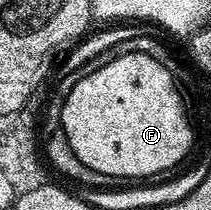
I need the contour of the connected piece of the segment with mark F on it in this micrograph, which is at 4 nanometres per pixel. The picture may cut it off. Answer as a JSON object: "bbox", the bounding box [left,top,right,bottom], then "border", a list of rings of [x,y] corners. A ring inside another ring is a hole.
{"bbox":[61,53,192,178],"border":[[[142,53],[122,54],[109,65],[84,75],[63,97],[61,125],[66,130],[66,138],[74,154],[78,154],[90,170],[98,170],[98,174],[106,174],[110,178],[156,176],[159,172],[170,171],[175,164],[187,158],[192,148],[192,124],[188,121],[184,100],[176,89],[177,77],[166,70],[158,58]]]}

